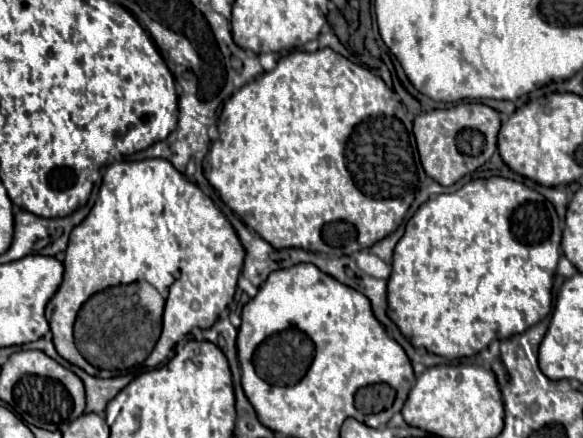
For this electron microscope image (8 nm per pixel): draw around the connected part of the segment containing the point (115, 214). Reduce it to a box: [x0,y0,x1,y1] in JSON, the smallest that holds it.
[46,159,246,375]

